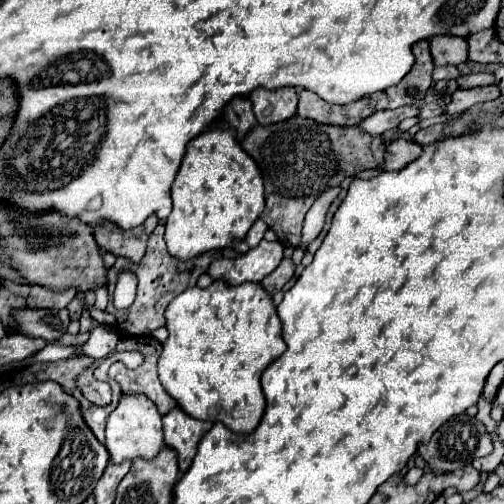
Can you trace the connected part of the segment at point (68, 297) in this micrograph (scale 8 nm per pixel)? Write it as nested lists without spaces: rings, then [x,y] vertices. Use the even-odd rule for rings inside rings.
[[[31,286],[27,308],[65,308],[73,298],[75,298],[73,290],[65,290],[65,294],[53,294],[43,286]]]

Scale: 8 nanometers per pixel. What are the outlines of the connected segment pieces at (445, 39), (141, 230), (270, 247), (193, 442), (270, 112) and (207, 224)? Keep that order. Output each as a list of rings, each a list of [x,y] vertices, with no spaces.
[[[435,36],[429,40],[431,44],[431,56],[435,66],[453,64],[459,66],[467,60],[467,46],[463,38],[457,36]]]
[[[153,216],[153,218],[147,218],[143,226],[137,226],[133,230],[117,230],[113,226],[97,226],[93,230],[93,238],[103,252],[111,252],[115,256],[125,256],[137,264],[145,256],[147,228],[151,234],[155,230],[157,222],[159,220]]]
[[[263,240],[257,248],[235,260],[215,260],[209,268],[213,280],[223,280],[227,286],[239,286],[243,282],[261,282],[283,260],[283,244]]]
[[[173,408],[167,416],[163,416],[163,432],[165,432],[165,446],[177,452],[179,472],[185,474],[197,454],[197,444],[203,434],[209,432],[213,424],[195,420],[183,414],[181,408]]]
[[[285,88],[285,90],[255,90],[251,96],[253,112],[257,116],[257,122],[261,126],[269,126],[275,122],[283,122],[289,116],[293,118],[297,114],[297,102],[299,102],[299,90],[297,88]]]
[[[207,130],[189,142],[187,154],[171,188],[171,198],[173,198],[173,212],[167,218],[165,242],[167,242],[167,252],[177,260],[191,260],[209,250],[233,248],[233,242],[243,240],[243,236],[259,218],[265,206],[261,172],[257,170],[253,158],[249,158],[249,154],[241,150],[239,142],[235,142],[233,130]]]

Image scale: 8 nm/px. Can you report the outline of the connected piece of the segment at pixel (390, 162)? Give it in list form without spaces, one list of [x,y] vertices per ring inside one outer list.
[[[395,140],[387,146],[387,156],[385,156],[385,162],[381,164],[381,170],[401,170],[409,162],[419,158],[421,152],[423,152],[423,148],[415,142]]]

